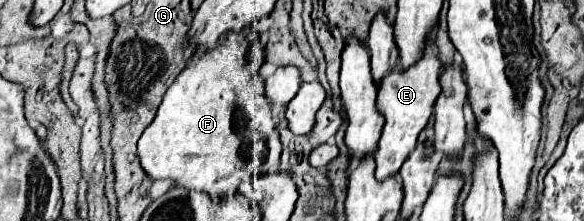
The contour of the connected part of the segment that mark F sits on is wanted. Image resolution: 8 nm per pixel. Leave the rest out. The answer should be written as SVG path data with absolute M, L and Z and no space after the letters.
M254 25L240 33L228 33L216 49L194 57L176 77L174 85L168 87L156 119L144 129L138 141L138 155L142 169L148 177L172 179L176 185L186 189L206 191L214 197L228 197L236 193L248 175L264 175L276 171L280 165L282 143L272 117L270 101L264 95L264 79L258 77L260 65L250 65L250 35L258 37Z

